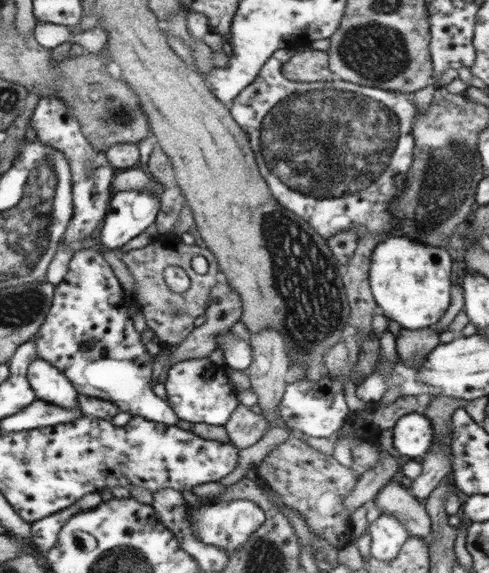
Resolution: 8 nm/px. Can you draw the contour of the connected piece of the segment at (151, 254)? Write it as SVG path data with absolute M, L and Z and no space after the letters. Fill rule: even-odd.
M155 240L144 248L132 249L121 255L121 260L127 265L135 283L137 292L135 302L140 303L143 319L141 320L151 330L164 346L179 344L195 328L195 318L201 316L207 310L207 300L211 288L221 280L220 266L216 256L206 247L202 248L196 244L185 244L182 241L169 244ZM195 256L204 256L208 262L209 272L197 274L191 267L191 260ZM178 266L185 270L189 276L190 287L181 293L169 288L164 278L164 271L167 267Z

